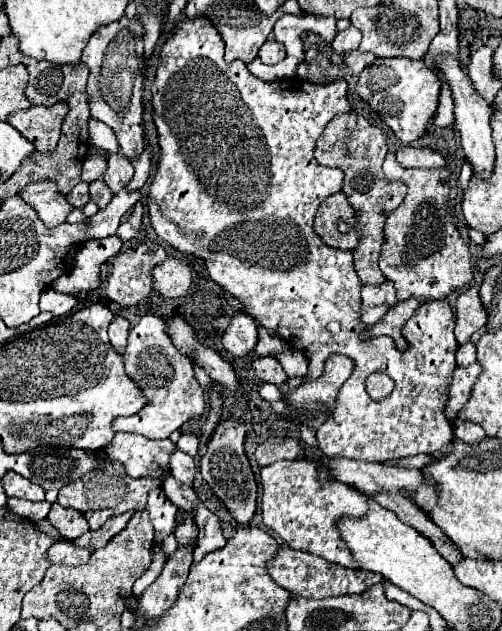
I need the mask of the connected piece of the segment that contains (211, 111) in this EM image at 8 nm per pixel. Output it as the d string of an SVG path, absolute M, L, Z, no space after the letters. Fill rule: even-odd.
M185 19L177 25L177 29L169 35L167 43L163 45L161 53L159 53L159 65L157 65L157 75L151 87L153 93L153 121L157 125L159 131L159 145L161 145L161 157L159 157L159 169L155 173L155 177L151 179L151 187L149 187L149 195L145 199L147 207L149 207L149 217L151 217L151 225L155 229L155 233L169 243L171 247L175 247L177 251L185 253L185 255L195 255L201 257L207 265L207 271L211 275L211 279L215 283L219 283L225 291L229 291L233 297L241 299L241 303L245 305L245 311L257 319L257 323L261 323L261 327L265 327L269 333L279 335L291 349L299 349L305 353L305 357L309 359L309 371L307 371L307 379L313 381L317 377L321 377L321 369L323 363L327 359L327 355L331 353L345 353L351 355L355 361L355 371L353 375L343 383L343 387L339 389L339 401L337 407L331 415L329 421L325 421L319 429L317 429L317 441L319 441L319 449L327 457L347 457L347 459L361 459L361 461L373 461L383 463L391 461L391 459L401 459L405 455L417 455L417 453L435 453L435 451L445 451L453 439L453 427L451 421L445 417L445 403L449 399L449 385L453 379L453 371L457 367L455 363L455 351L457 351L457 341L455 341L454 328L455 319L451 313L451 307L445 299L437 299L437 301L429 301L425 305L421 305L415 315L405 323L405 327L401 329L403 337L411 343L411 347L401 353L395 349L395 341L391 337L379 335L379 337L371 337L371 339L361 339L361 333L365 333L367 325L361 321L361 281L355 273L353 267L353 251L349 249L335 249L329 247L321 241L321 237L315 233L313 229L313 219L321 207L321 203L335 195L337 191L341 191L343 187L343 179L345 173L341 169L335 167L321 167L315 159L315 145L317 139L321 137L321 133L325 131L327 123L341 113L349 113L349 101L347 101L347 81L339 79L333 83L325 83L325 85L315 85L311 81L303 81L303 79L285 79L285 81L275 81L275 83L267 83L257 79L253 73L249 73L247 65L243 61L233 61L233 63L225 63L223 61L223 50L225 43L221 35L217 33L217 29L207 21L207 19ZM371 373L385 373L395 381L395 389L391 393L389 399L375 402L369 393L365 391L365 381Z

